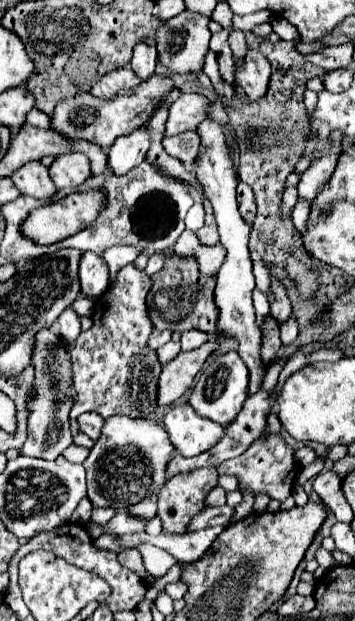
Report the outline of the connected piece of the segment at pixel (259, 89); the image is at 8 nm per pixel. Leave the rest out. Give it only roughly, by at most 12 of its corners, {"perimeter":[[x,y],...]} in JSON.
{"perimeter":[[247,50],[235,70],[251,102],[267,94],[271,66]]}

